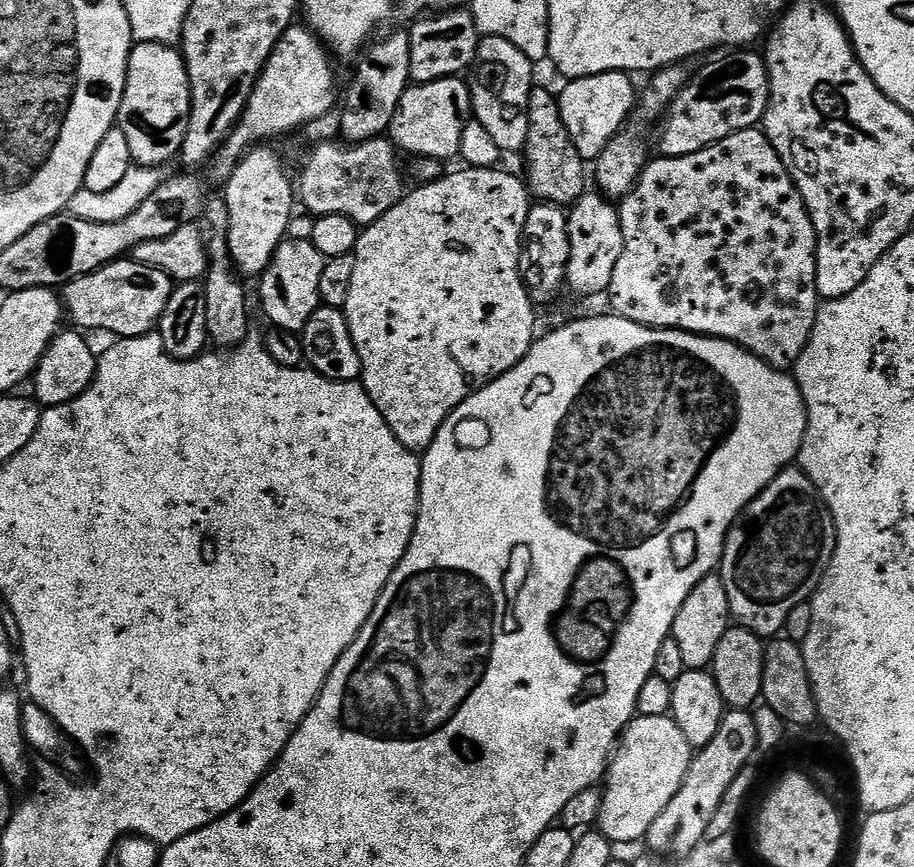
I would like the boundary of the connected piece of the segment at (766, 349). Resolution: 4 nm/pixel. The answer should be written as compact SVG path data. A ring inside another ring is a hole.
M759 127L747 128L722 142L706 146L694 154L685 156L665 156L649 159L636 180L632 191L619 201L620 229L624 245L622 258L614 266L614 278L610 282L607 295L612 296L611 311L644 324L648 328L677 328L679 332L694 332L697 336L712 336L715 340L729 340L739 348L744 348L772 368L791 369L798 362L804 347L808 345L814 330L818 297L816 294L816 231L810 214L804 205L802 194L796 188L791 174L786 170L782 158L774 150L767 136Z

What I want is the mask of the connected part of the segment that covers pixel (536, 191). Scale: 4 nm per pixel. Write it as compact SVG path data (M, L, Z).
M540 86L533 87L528 103L528 133L522 153L524 172L529 193L546 204L571 206L584 195L584 168L586 162L574 150L574 142L562 122L560 101Z

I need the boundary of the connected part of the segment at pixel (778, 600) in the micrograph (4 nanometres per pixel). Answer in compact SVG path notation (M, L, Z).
M799 467L785 468L740 513L724 539L724 555L720 558L718 575L726 586L731 619L739 627L748 628L761 638L772 638L783 633L790 610L794 610L796 604L811 601L835 549L836 527L820 492Z

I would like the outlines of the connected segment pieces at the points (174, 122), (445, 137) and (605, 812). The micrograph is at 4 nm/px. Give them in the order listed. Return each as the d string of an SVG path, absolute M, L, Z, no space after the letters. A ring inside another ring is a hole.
M137 43L128 55L126 87L118 117L118 127L126 134L133 161L144 169L156 168L175 156L177 159L188 133L191 113L192 87L183 55L166 44Z
M451 76L429 84L412 84L402 94L402 102L398 102L390 139L401 153L413 152L413 157L425 156L441 162L455 161L460 154L462 130L466 130L471 119L472 99L463 79Z
M637 715L620 733L602 781L598 831L613 845L643 841L654 818L670 806L670 798L684 785L692 765L694 749L671 715Z

